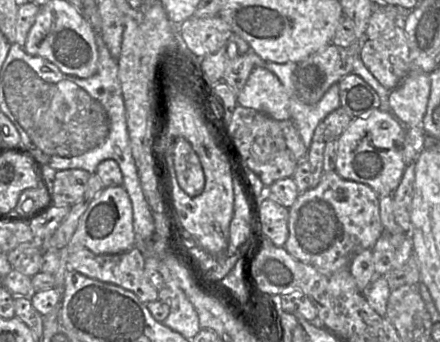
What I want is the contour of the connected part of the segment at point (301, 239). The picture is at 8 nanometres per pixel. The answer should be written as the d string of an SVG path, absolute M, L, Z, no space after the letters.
M335 170L324 173L319 184L297 197L289 207L288 239L283 246L297 260L324 273L348 269L352 259L366 249L371 249L385 231L380 219L380 197L369 186L339 176Z

